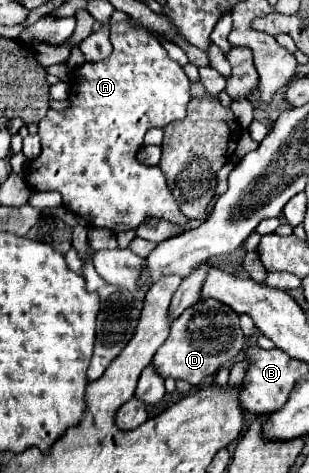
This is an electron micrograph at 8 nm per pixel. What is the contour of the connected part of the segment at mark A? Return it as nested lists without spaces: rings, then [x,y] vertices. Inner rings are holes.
[[[115,23],[111,25],[111,45],[113,45],[113,51],[107,59],[103,61],[97,61],[97,63],[83,63],[79,69],[75,69],[71,75],[71,95],[69,95],[69,101],[71,101],[71,107],[67,111],[57,111],[49,109],[47,115],[39,121],[39,137],[41,137],[41,155],[37,159],[31,159],[25,163],[25,179],[29,183],[31,189],[35,191],[59,191],[61,197],[63,197],[63,205],[69,207],[73,213],[85,217],[89,221],[91,227],[97,227],[97,229],[109,229],[113,233],[119,233],[119,231],[129,231],[129,229],[137,229],[137,225],[145,219],[145,217],[161,217],[161,219],[169,219],[169,221],[187,221],[179,211],[177,211],[177,201],[173,199],[171,191],[167,189],[167,183],[165,183],[165,175],[161,173],[159,167],[151,167],[151,165],[143,165],[135,159],[135,153],[137,149],[143,145],[143,135],[147,129],[151,127],[165,127],[169,125],[171,121],[177,121],[181,117],[185,117],[185,111],[187,111],[187,103],[189,103],[189,79],[187,75],[183,73],[181,65],[175,63],[173,59],[169,59],[167,51],[161,47],[161,43],[157,41],[155,35],[151,35],[147,29],[143,27],[137,27],[133,23]]]

